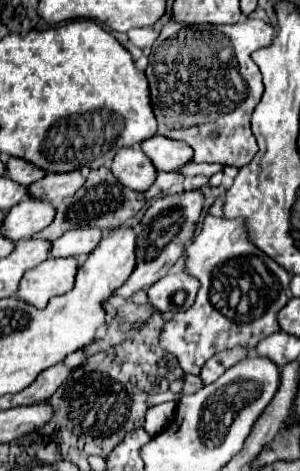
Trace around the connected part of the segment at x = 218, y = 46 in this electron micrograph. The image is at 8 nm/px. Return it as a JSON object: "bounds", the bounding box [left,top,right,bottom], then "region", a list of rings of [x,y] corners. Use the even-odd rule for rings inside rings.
{"bounds":[145,18,275,166],"region":[[[245,18],[237,24],[179,24],[167,22],[151,48],[149,66],[145,70],[151,90],[153,112],[157,116],[159,134],[171,140],[187,142],[193,150],[193,162],[217,162],[223,166],[247,166],[257,154],[257,142],[249,128],[251,114],[259,104],[259,68],[251,60],[251,54],[273,42],[275,30],[261,22]]]}

